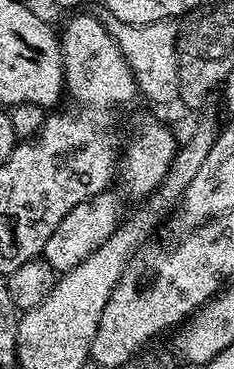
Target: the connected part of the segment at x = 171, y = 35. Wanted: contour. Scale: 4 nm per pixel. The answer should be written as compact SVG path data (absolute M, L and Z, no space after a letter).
M114 19L106 22L107 30L115 37L117 47L121 49L121 55L125 63L131 68L131 74L135 76L135 83L140 94L143 93L155 105L171 105L179 101L179 60L177 59L177 39L179 38L179 26L174 20L154 21L151 25L130 25L124 21Z

